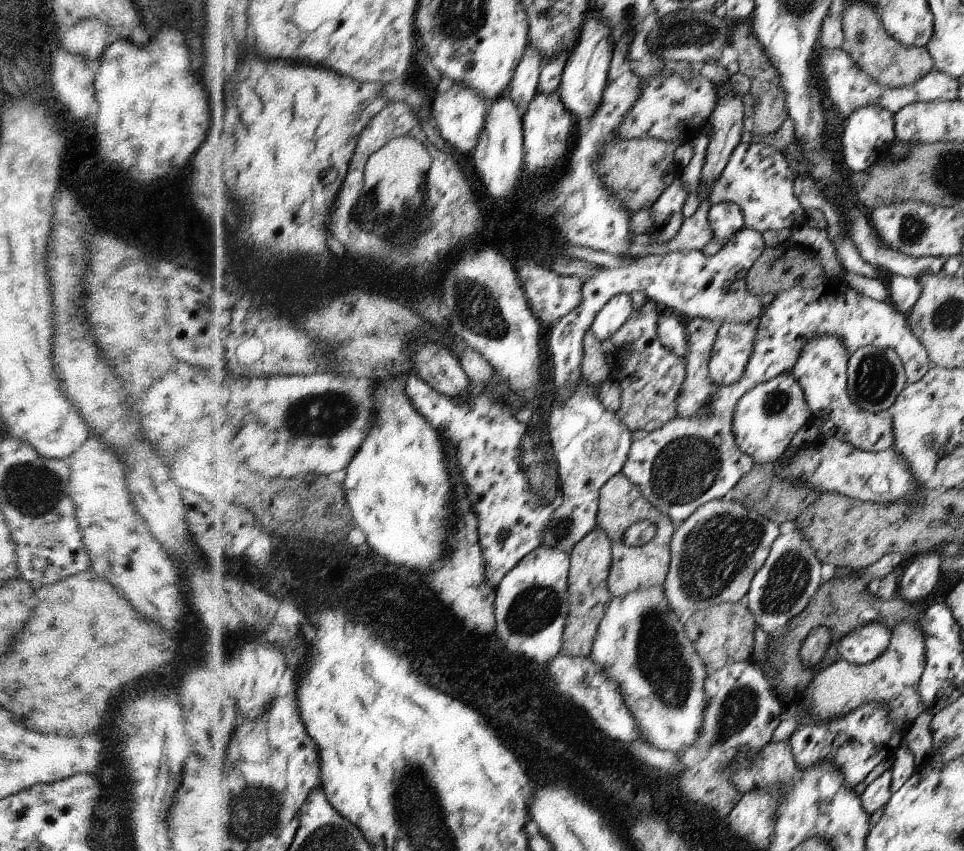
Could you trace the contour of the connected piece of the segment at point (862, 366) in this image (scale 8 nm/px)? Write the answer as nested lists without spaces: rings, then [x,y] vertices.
[[[866,345],[857,348],[852,353],[847,375],[847,388],[850,390],[850,396],[860,407],[870,412],[887,410],[894,404],[896,397],[906,385],[907,376],[903,362],[893,348]]]

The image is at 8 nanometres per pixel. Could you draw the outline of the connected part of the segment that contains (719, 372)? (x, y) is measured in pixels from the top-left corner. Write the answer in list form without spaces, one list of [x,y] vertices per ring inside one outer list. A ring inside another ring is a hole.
[[[763,312],[752,323],[721,323],[710,358],[711,379],[717,385],[735,383],[750,362]]]

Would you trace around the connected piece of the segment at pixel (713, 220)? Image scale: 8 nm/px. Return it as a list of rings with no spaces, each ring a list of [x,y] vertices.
[[[734,203],[711,205],[707,219],[715,242],[726,242],[745,227],[743,212]]]

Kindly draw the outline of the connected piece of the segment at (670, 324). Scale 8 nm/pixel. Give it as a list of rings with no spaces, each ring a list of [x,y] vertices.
[[[661,313],[656,330],[659,341],[683,358],[687,349],[687,330],[682,319],[673,313]]]

